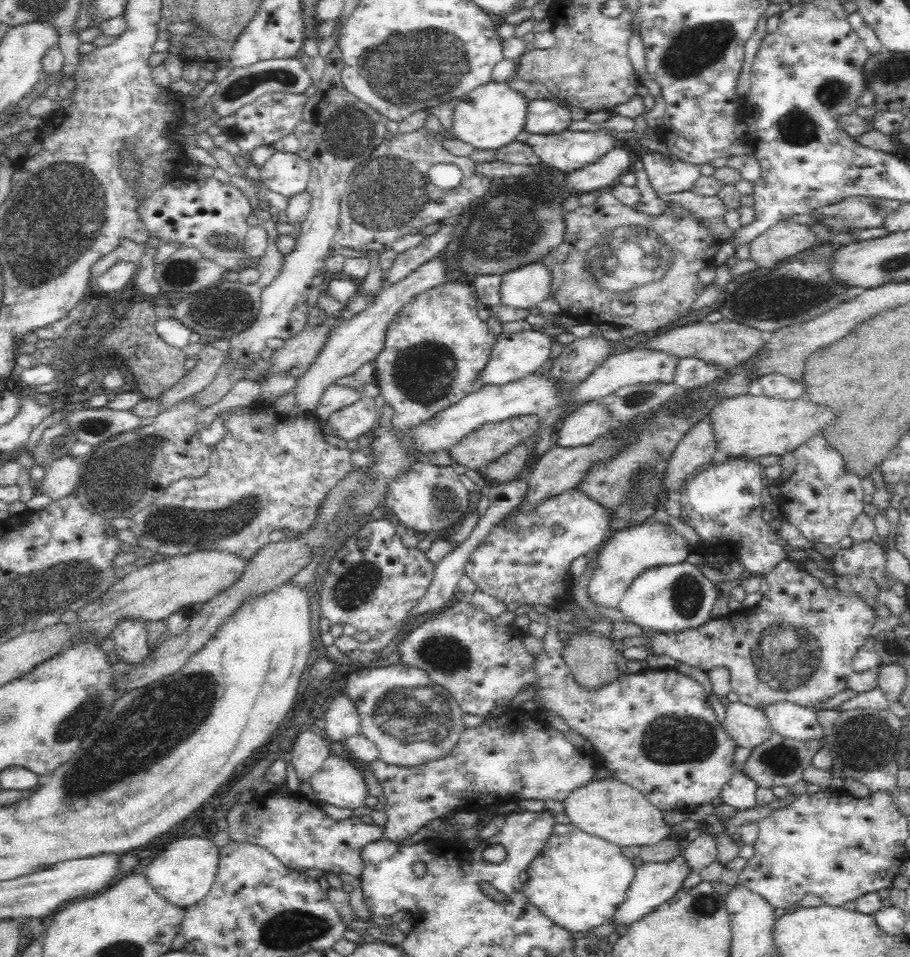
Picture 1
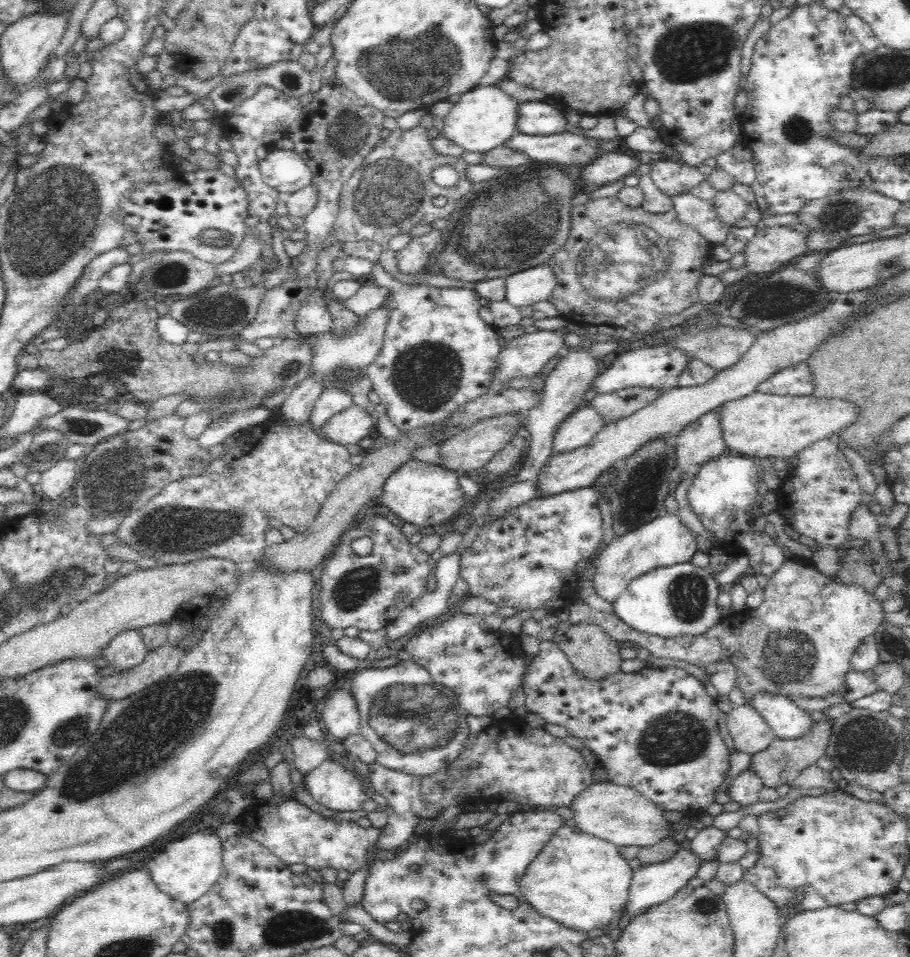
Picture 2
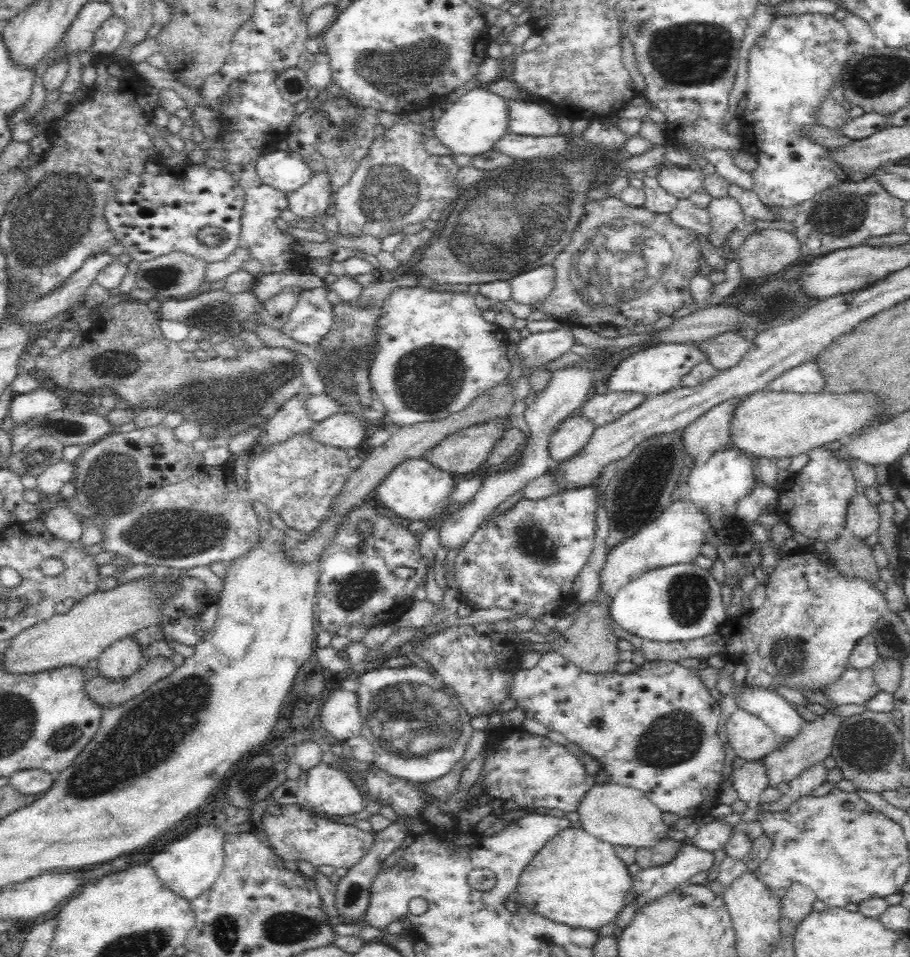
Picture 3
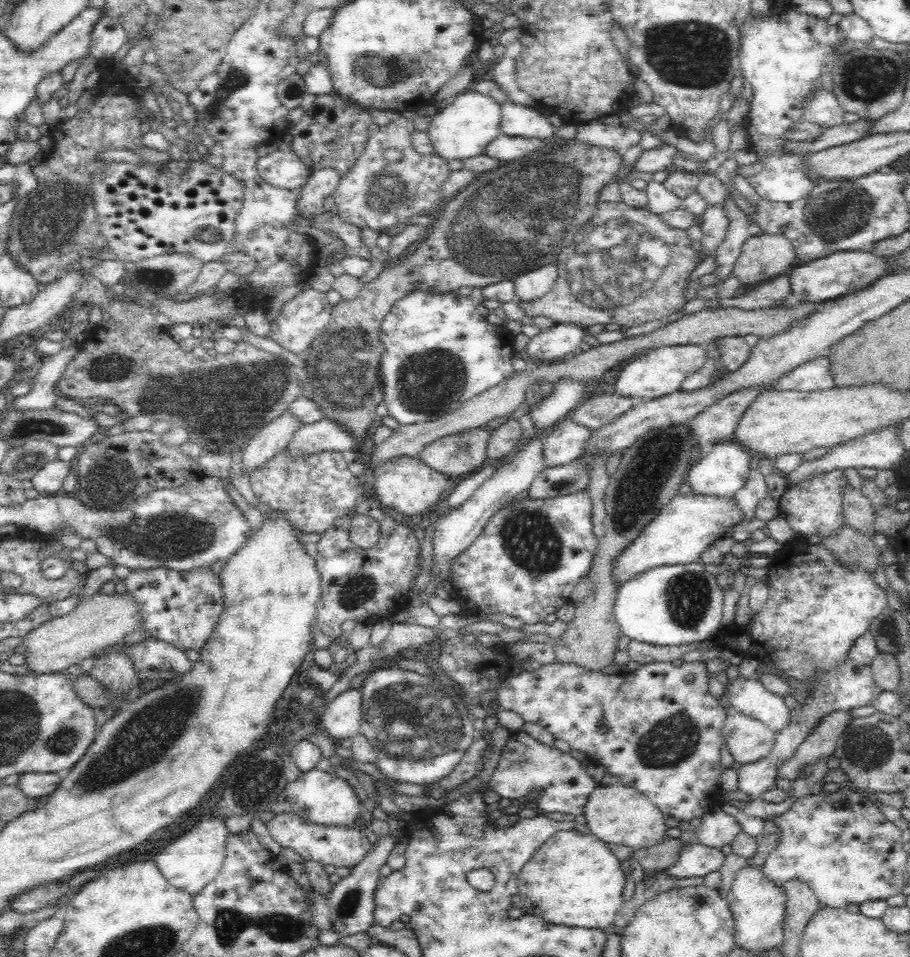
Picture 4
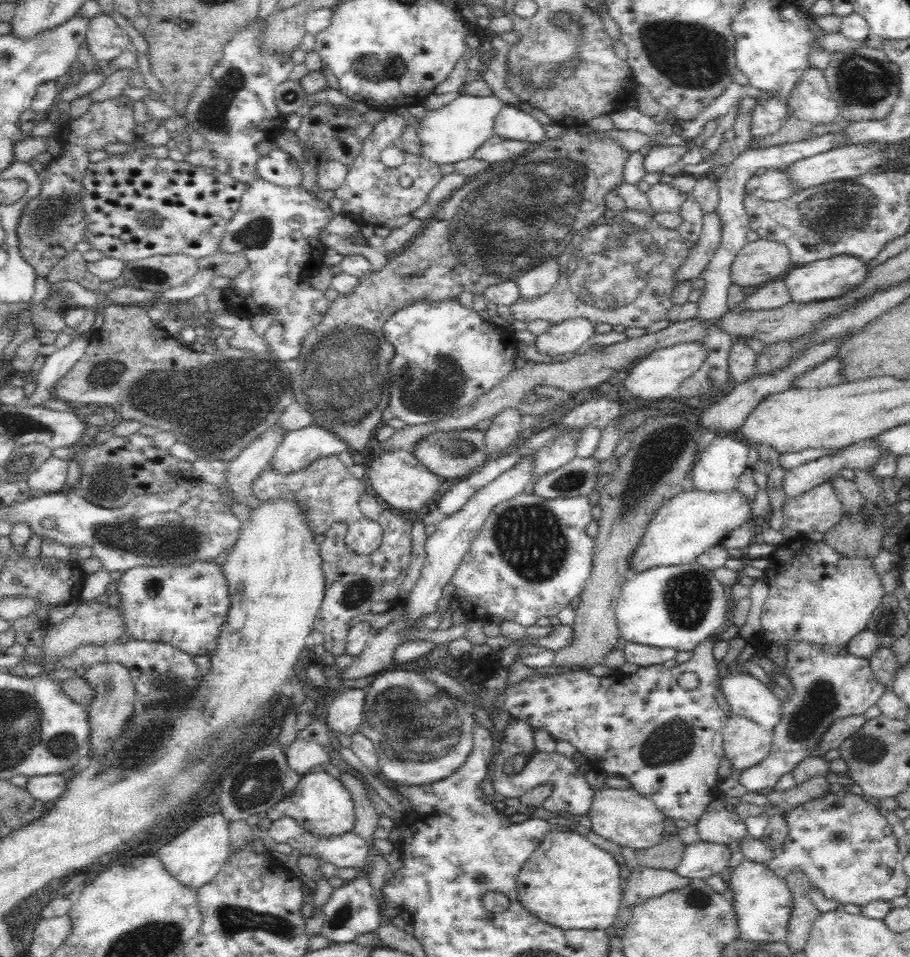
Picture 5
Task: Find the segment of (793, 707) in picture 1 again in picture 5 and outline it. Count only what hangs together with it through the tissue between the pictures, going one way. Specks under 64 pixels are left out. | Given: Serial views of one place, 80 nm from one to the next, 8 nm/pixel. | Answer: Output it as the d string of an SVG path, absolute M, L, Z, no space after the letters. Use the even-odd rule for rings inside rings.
M728 673L721 681L721 688L732 713L749 718L769 731L781 721L783 703L750 673Z

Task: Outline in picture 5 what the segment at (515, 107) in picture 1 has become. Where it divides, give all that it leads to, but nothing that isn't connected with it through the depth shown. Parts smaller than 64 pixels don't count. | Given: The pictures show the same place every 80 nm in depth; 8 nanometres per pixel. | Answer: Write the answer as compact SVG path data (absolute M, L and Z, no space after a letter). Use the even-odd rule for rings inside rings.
M459 93L448 105L436 108L426 105L412 106L403 112L420 122L417 133L424 147L420 156L442 165L473 158L476 150L480 150L480 146L484 146L495 135L496 118L504 106L505 103L496 96L478 97Z

